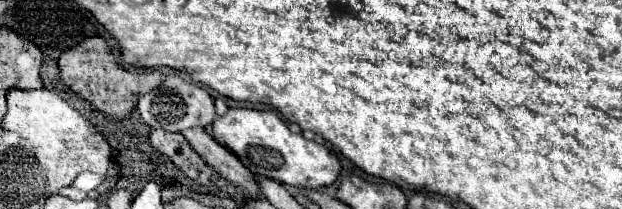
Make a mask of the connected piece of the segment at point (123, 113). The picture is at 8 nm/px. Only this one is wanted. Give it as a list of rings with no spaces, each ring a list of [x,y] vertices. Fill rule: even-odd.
[[[86,38],[78,46],[74,46],[68,52],[62,52],[58,58],[58,68],[60,68],[60,78],[62,82],[76,92],[82,100],[86,100],[94,110],[104,112],[112,120],[128,118],[132,110],[138,104],[138,98],[142,94],[152,92],[162,84],[162,74],[158,70],[150,72],[134,72],[134,70],[124,70],[116,60],[112,50],[108,48],[104,38]]]

